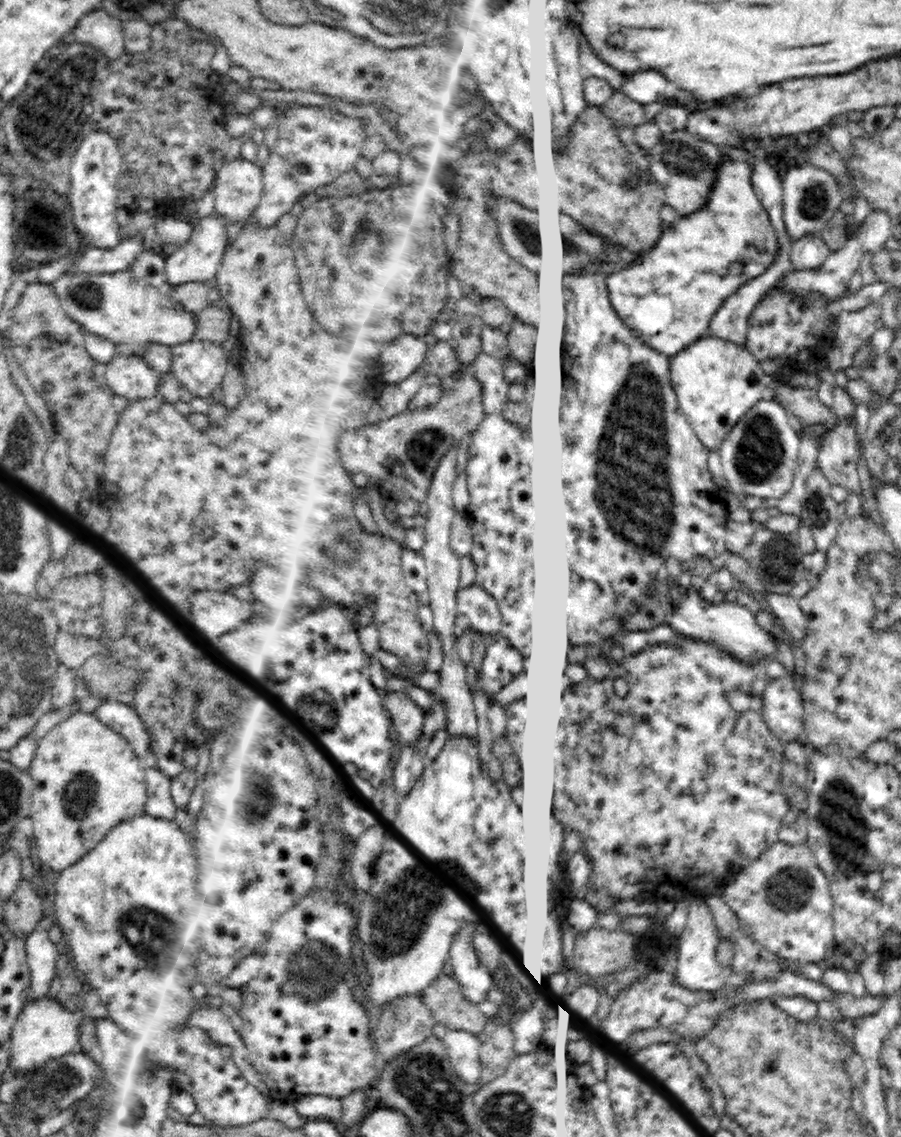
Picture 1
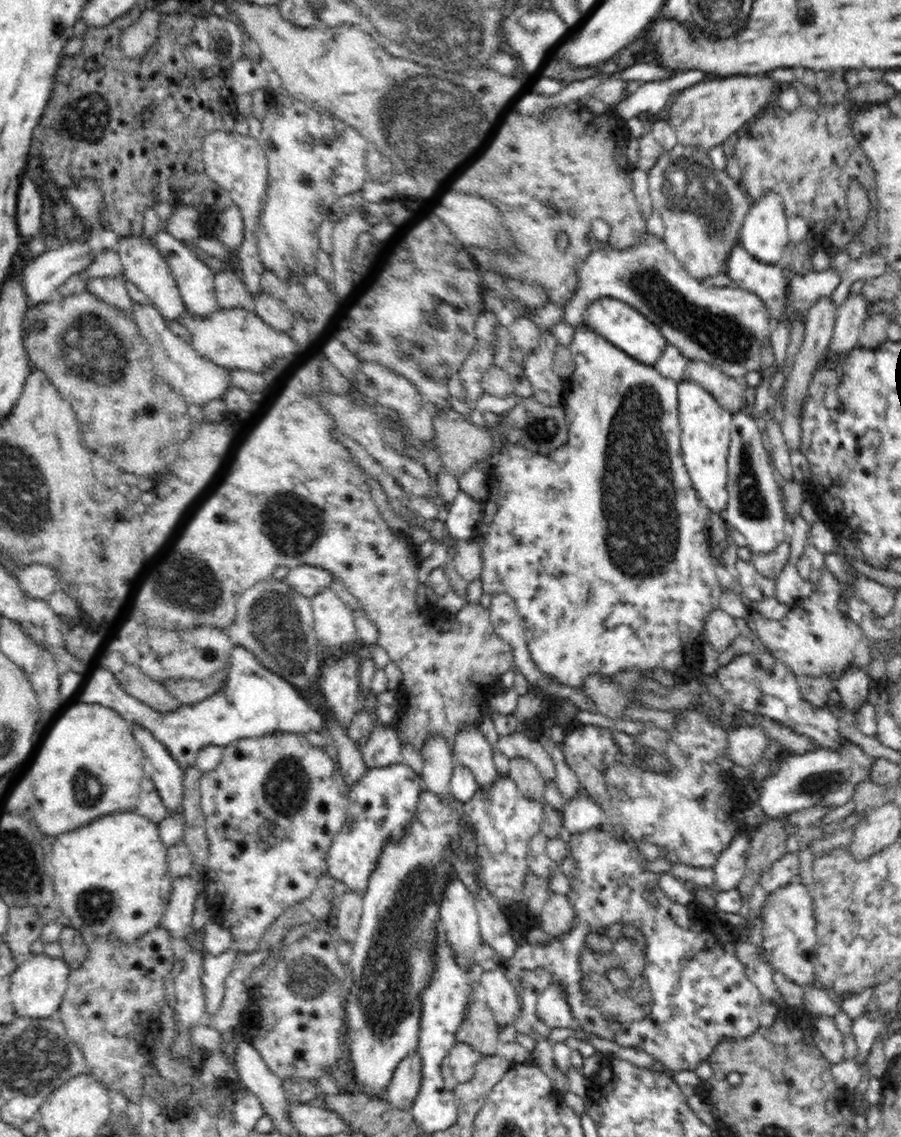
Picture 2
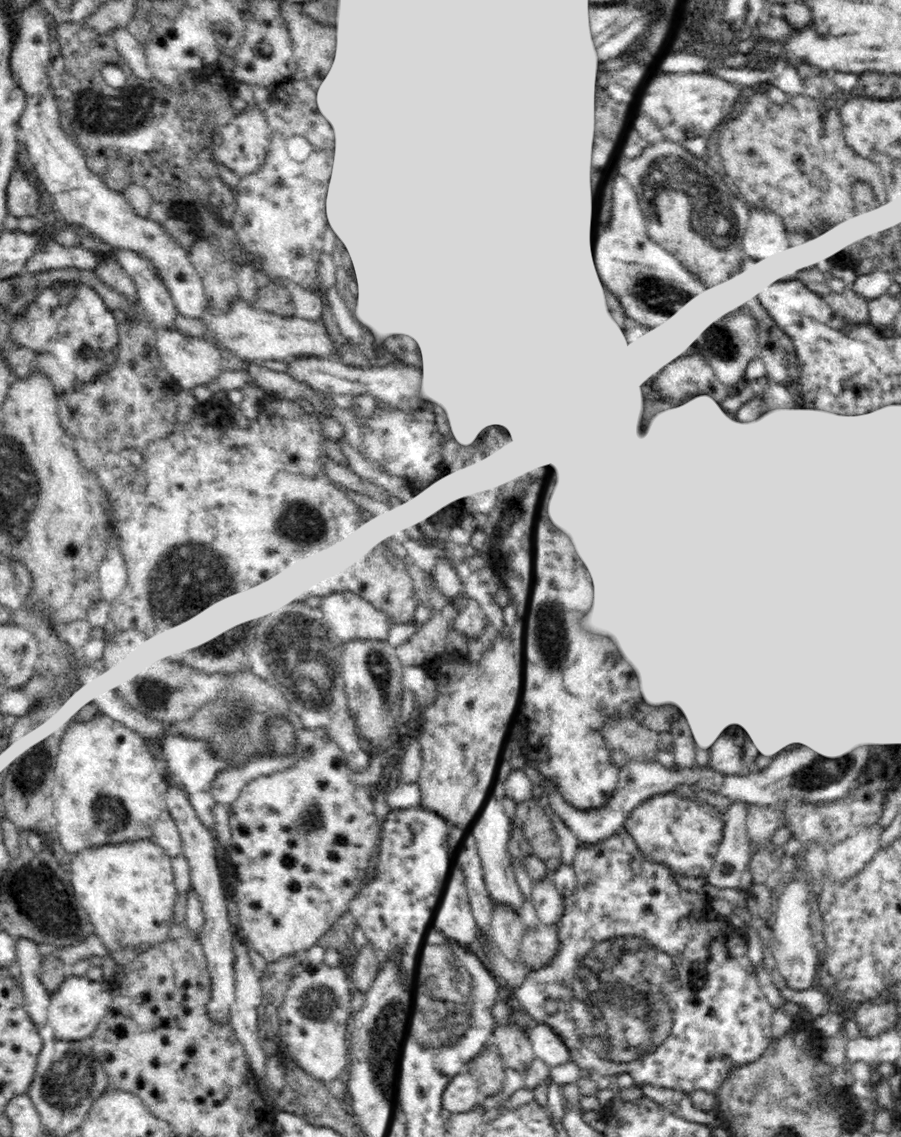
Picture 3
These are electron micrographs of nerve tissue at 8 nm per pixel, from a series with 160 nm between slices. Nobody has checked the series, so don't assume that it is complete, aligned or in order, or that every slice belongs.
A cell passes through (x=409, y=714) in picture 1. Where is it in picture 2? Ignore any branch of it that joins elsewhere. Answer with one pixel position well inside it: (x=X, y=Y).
(x=439, y=764)

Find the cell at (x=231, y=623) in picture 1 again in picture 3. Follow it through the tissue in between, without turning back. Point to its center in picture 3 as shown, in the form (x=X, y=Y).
(x=353, y=618)

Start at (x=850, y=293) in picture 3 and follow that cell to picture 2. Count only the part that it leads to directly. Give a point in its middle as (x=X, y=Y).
(x=821, y=319)

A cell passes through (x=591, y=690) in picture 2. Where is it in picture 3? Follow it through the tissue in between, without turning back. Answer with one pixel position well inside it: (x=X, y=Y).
(x=626, y=740)

